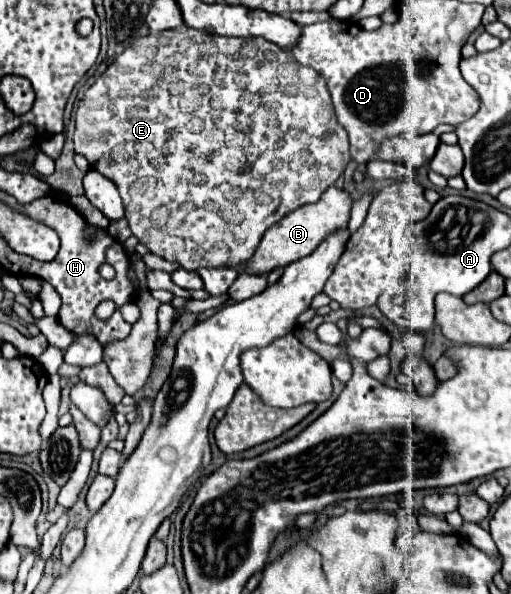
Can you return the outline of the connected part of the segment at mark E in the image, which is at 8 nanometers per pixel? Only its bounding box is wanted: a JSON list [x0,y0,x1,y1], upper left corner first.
[75,28,349,270]

